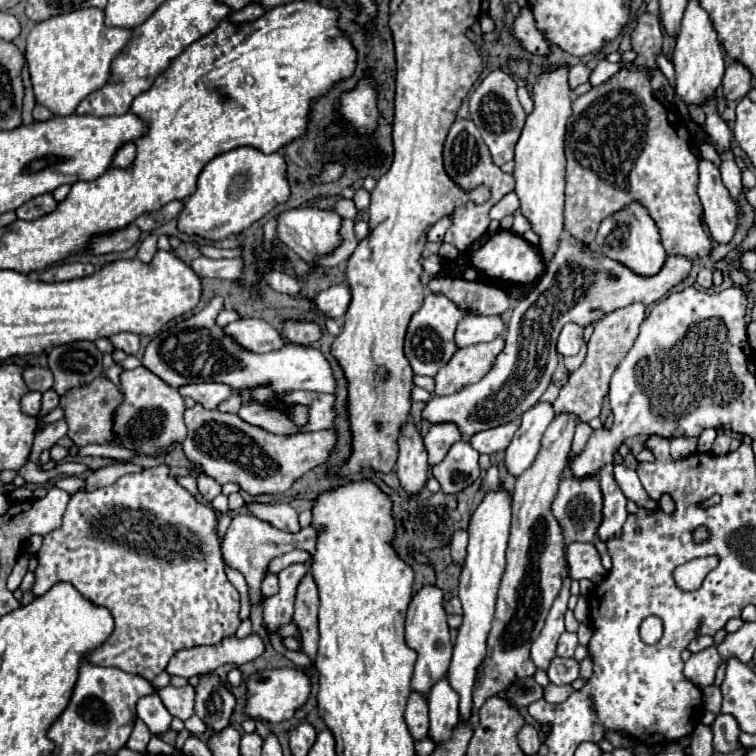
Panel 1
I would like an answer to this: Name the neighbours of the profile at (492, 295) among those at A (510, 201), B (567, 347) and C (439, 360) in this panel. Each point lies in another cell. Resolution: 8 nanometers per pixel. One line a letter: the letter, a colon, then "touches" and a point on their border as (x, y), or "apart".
A: apart
B: apart
C: touches (449, 300)

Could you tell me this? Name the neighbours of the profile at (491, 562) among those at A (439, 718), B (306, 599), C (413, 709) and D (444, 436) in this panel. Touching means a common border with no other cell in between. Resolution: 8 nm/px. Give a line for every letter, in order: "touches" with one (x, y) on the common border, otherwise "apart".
A: touches (456, 697)
B: apart
C: apart
D: apart

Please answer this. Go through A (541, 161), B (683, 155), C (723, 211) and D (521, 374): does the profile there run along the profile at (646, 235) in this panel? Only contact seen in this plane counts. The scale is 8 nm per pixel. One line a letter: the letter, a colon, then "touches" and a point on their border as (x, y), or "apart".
A: apart
B: touches (649, 214)
C: apart
D: touches (631, 268)

